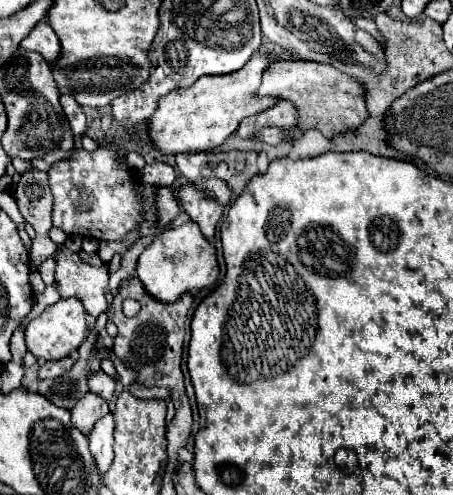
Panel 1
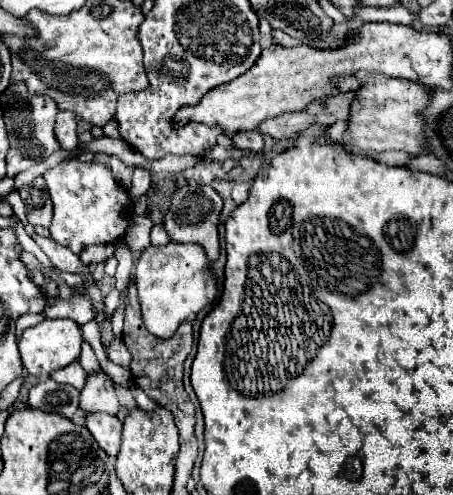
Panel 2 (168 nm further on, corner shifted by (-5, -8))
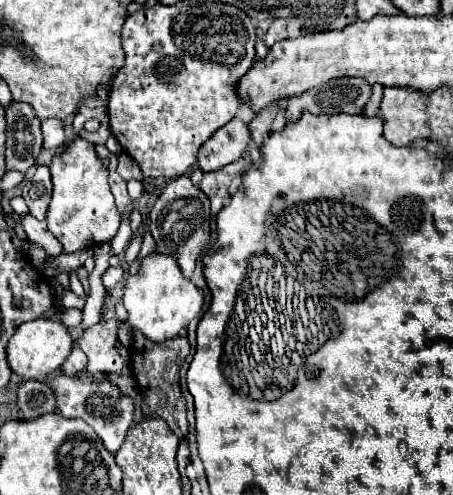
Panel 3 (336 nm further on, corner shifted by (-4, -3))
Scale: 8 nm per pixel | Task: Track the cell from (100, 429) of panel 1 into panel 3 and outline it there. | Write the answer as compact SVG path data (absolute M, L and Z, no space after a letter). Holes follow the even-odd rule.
M83 371L77 377L67 377L63 373L59 373L57 377L45 377L45 383L49 383L57 395L57 411L63 417L77 417L83 419L85 423L89 423L93 427L93 431L97 431L99 439L103 441L103 445L107 447L109 453L115 453L125 435L127 429L133 425L133 399L121 395L121 391L113 385L109 385L107 381L97 383L93 381L93 377Z

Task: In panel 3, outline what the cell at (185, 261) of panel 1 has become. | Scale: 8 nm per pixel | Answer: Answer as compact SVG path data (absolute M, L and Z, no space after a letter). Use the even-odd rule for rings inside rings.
M157 251L149 253L141 259L137 273L129 275L125 281L123 305L129 313L127 323L155 343L163 343L179 335L181 329L187 327L187 323L203 309L203 301L203 291L195 287L191 279L185 279L185 275L181 275L181 269L177 267L177 259L173 259L173 255L161 255Z

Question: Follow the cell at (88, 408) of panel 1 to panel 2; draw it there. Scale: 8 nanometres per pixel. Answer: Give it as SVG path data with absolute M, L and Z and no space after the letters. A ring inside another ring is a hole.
M102 370L88 374L86 386L80 394L80 408L84 412L118 414L118 398L112 384L112 378Z

